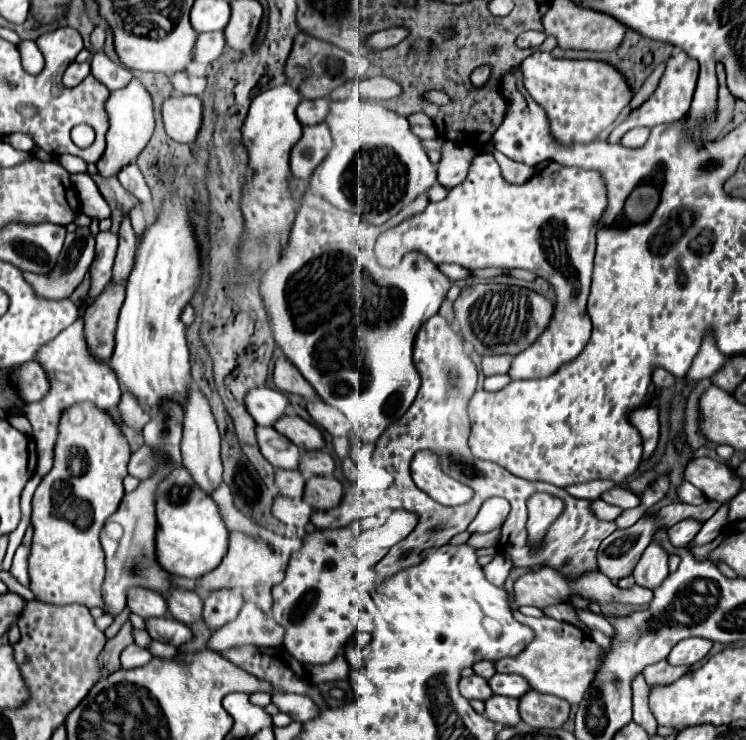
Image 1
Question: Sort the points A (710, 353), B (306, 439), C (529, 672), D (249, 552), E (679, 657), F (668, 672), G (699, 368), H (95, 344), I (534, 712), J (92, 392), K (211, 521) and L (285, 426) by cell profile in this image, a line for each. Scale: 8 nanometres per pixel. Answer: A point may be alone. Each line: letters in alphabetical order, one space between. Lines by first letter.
A G
B L
C
D
E
F
H
I
J
K

